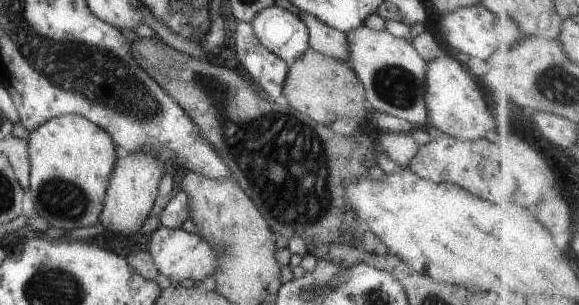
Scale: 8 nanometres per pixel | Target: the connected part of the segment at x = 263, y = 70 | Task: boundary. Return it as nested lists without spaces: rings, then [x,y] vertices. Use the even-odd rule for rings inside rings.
[[[239,21],[235,26],[235,50],[247,78],[255,82],[271,100],[277,100],[284,91],[289,64],[269,52],[255,36],[251,23],[245,21]]]

